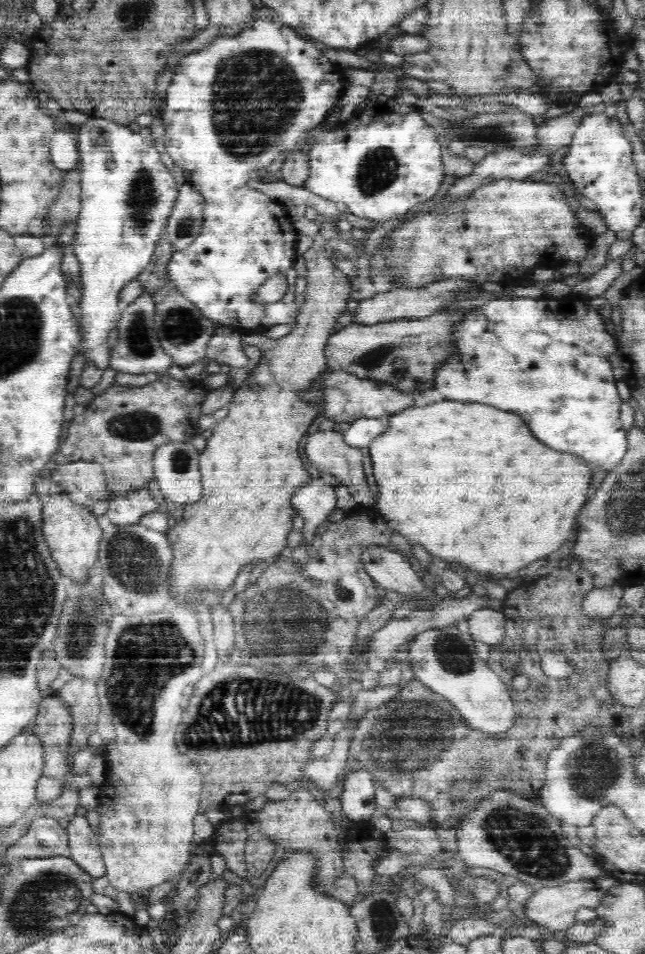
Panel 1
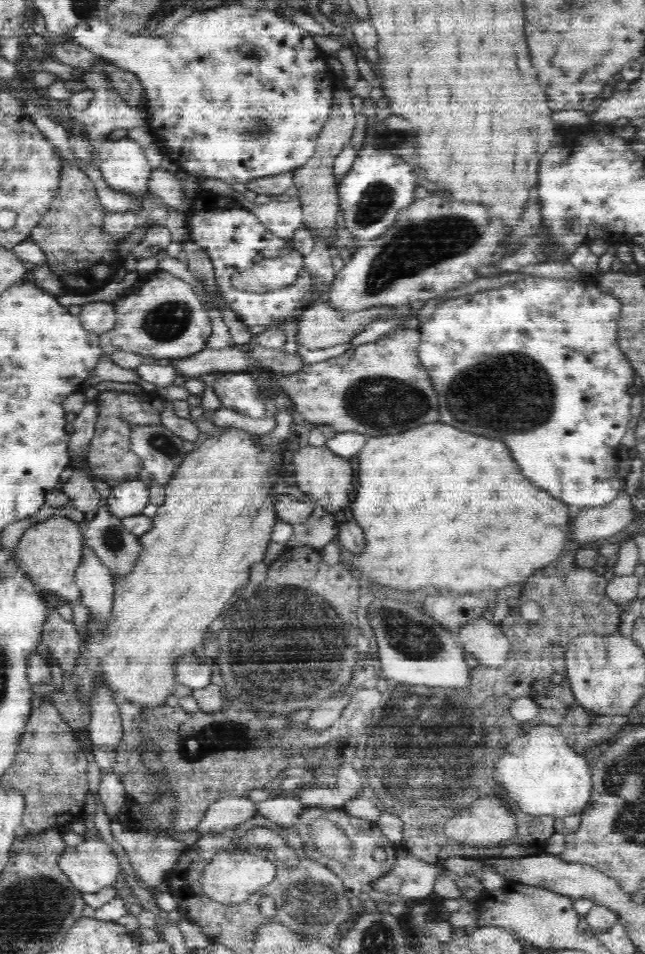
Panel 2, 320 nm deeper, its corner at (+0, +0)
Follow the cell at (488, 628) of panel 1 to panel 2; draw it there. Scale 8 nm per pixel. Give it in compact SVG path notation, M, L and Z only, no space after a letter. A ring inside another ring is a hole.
M478 618L468 624L464 624L458 630L461 642L467 653L480 656L484 665L494 669L502 667L509 656L507 635L500 625L494 625L485 618Z

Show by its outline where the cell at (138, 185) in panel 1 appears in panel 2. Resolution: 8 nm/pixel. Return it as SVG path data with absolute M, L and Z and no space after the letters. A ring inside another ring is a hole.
M123 137L118 140L106 140L100 145L100 150L97 150L99 156L99 168L103 175L105 185L112 189L114 193L122 193L130 197L136 205L140 205L142 209L147 208L149 197L148 180L152 169L146 158L146 153L139 142L128 137Z

